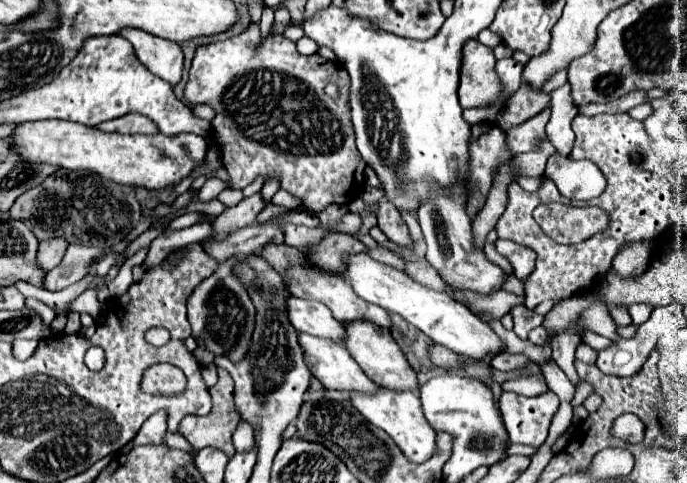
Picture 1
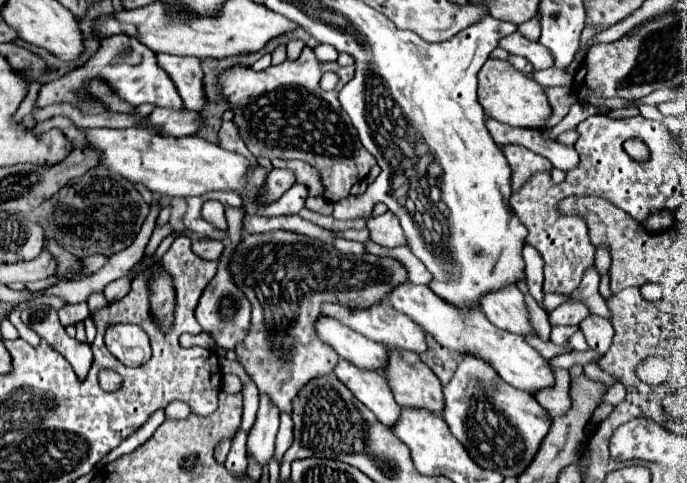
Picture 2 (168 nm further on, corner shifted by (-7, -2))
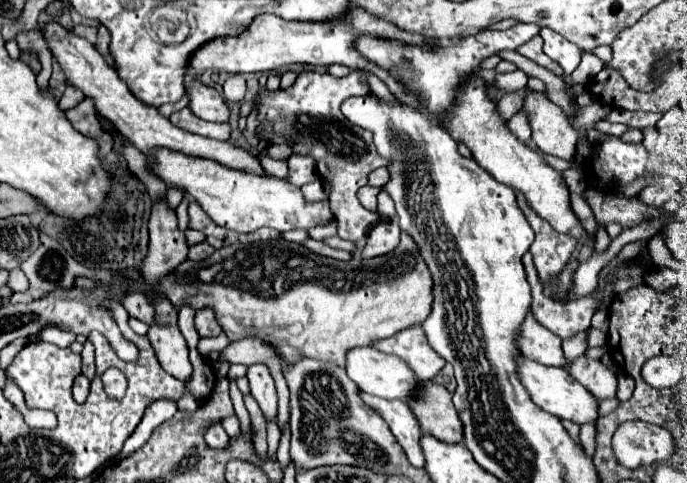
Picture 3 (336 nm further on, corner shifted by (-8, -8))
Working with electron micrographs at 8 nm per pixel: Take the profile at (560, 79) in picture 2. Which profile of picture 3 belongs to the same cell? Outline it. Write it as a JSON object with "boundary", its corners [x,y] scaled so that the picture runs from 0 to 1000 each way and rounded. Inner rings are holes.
{"boundary":[[[745,147],[745,151],[722,151],[719,172],[728,180],[728,188],[745,193],[766,180],[766,164],[769,159],[760,147]]]}

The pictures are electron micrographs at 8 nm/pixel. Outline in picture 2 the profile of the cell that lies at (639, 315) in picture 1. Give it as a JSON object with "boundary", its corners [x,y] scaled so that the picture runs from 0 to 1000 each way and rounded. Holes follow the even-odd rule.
{"boundary":[[[939,586],[936,594],[933,594],[933,611],[936,611],[936,619],[939,623],[948,623],[948,627],[953,627],[953,623],[962,623],[962,590],[956,590],[956,586]]]}

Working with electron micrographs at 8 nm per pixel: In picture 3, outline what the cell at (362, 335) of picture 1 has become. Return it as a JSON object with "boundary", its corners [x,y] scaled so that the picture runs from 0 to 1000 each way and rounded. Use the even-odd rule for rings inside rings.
{"boundary":[[[614,793],[611,818],[597,830],[617,896],[646,913],[672,917],[675,888],[667,851],[658,834],[658,814],[638,793]]]}

